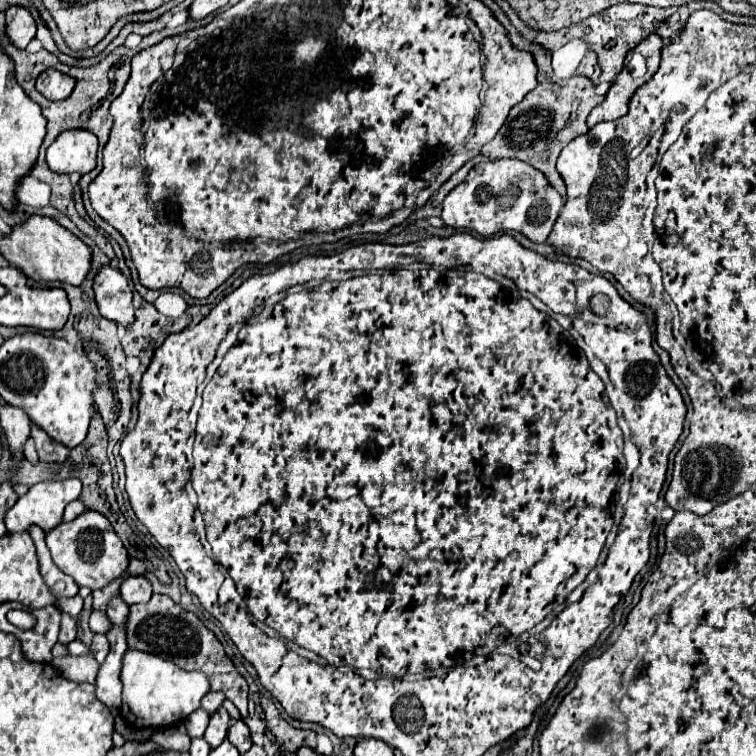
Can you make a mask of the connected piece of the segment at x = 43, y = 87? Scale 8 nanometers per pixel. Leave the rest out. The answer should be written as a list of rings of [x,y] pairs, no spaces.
[[[44,70],[38,80],[36,88],[48,98],[48,100],[64,100],[72,94],[76,80],[68,74],[60,74],[58,70]]]

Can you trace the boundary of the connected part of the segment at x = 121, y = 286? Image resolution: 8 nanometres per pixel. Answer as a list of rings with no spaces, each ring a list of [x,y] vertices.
[[[110,264],[102,266],[94,276],[94,294],[104,318],[122,326],[130,326],[134,322],[132,290],[120,270],[112,268]]]

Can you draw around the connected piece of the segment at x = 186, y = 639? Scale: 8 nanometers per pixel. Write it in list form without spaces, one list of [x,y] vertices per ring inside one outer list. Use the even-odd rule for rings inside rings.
[[[154,594],[146,604],[132,604],[128,614],[128,646],[134,650],[152,652],[184,670],[202,670],[212,690],[224,692],[238,708],[248,708],[248,684],[234,668],[232,660],[226,656],[224,646],[218,642],[214,632],[210,632],[196,614],[178,606],[170,596]]]

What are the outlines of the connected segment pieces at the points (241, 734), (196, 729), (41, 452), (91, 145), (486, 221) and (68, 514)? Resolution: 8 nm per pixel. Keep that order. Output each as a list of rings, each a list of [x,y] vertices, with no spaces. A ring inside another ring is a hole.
[[[238,720],[238,722],[234,722],[234,724],[230,726],[230,730],[228,730],[228,740],[240,750],[240,754],[248,752],[250,746],[252,746],[250,730],[248,730],[248,726],[246,726],[242,720]]]
[[[202,708],[194,710],[188,718],[186,718],[186,730],[188,730],[188,736],[190,738],[202,738],[204,736],[204,730],[208,726],[208,720],[210,720],[210,714]]]
[[[32,426],[30,436],[36,442],[36,452],[42,462],[64,462],[66,460],[70,450],[66,446],[60,446],[60,442],[52,442],[52,438],[48,438],[48,434],[44,434],[44,430],[40,430],[38,426]]]
[[[64,130],[46,150],[50,170],[60,174],[86,174],[96,166],[98,138],[90,130]]]
[[[502,158],[476,164],[466,180],[444,198],[442,206],[442,220],[446,226],[476,230],[482,236],[516,230],[534,242],[544,242],[560,214],[562,196],[548,178],[528,162]]]
[[[74,500],[74,502],[70,502],[68,506],[66,506],[66,512],[64,512],[64,516],[62,516],[62,520],[64,522],[68,522],[68,520],[74,520],[80,512],[84,512],[86,508],[84,508],[84,504],[80,502],[80,500]]]

